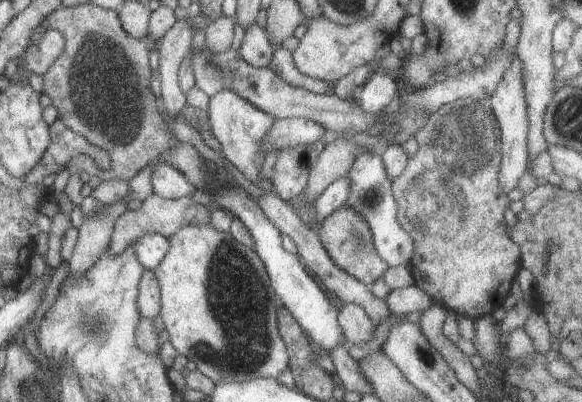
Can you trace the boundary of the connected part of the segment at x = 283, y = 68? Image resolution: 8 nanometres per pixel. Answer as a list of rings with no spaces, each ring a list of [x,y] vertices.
[[[279,46],[272,52],[267,68],[274,72],[282,82],[315,94],[325,94],[331,87],[331,84],[326,81],[300,74],[294,67],[291,53]]]

